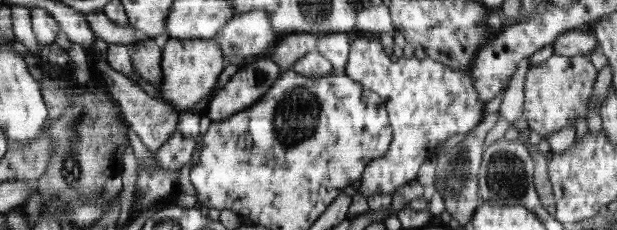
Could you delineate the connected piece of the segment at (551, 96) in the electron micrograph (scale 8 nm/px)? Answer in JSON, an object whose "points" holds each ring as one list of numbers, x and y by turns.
{"points":[[553,54,545,62,529,67,525,76,524,100,524,114,527,126,532,131,537,132,543,139,549,141,548,135,563,131,564,128,575,127,579,118,585,118,587,121,587,116,589,116,587,102,593,96,593,86,595,86,598,71,587,54,578,54,574,57]]}

